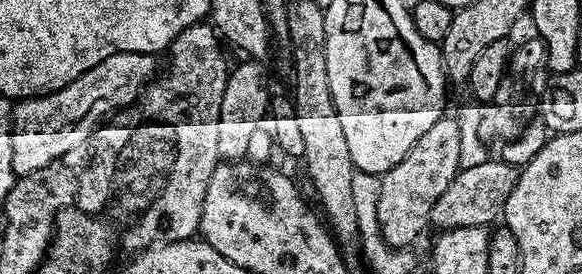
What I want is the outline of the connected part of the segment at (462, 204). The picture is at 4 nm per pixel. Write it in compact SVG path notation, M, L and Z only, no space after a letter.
M487 160L484 164L476 164L476 168L461 168L458 174L452 180L452 184L448 184L448 188L444 188L444 192L440 196L440 200L436 200L436 204L432 204L432 212L430 213L430 226L441 228L442 230L452 230L455 226L481 226L490 224L494 217L503 213L508 196L512 192L512 188L518 183L519 167L510 166L501 160Z

